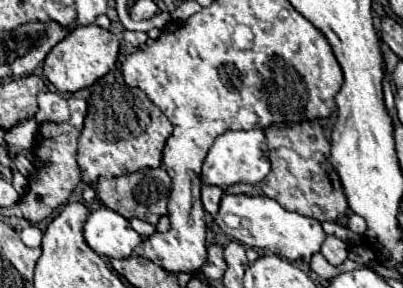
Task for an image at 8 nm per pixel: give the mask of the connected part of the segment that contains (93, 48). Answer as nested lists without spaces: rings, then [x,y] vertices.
[[[77,25],[61,43],[57,43],[51,53],[45,57],[43,73],[45,77],[57,87],[61,93],[75,93],[79,89],[85,89],[93,85],[99,77],[107,75],[111,69],[115,69],[119,53],[119,39],[99,27],[99,25]]]

